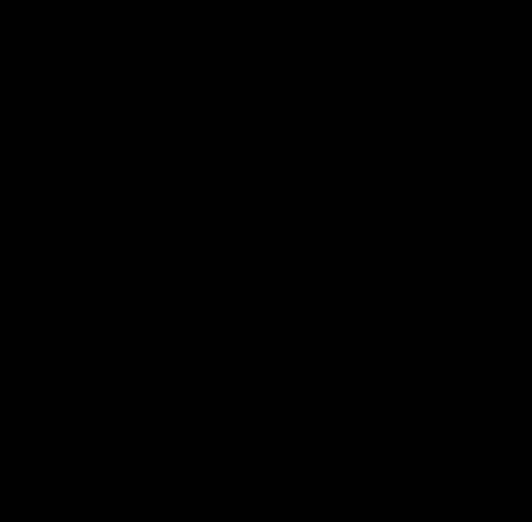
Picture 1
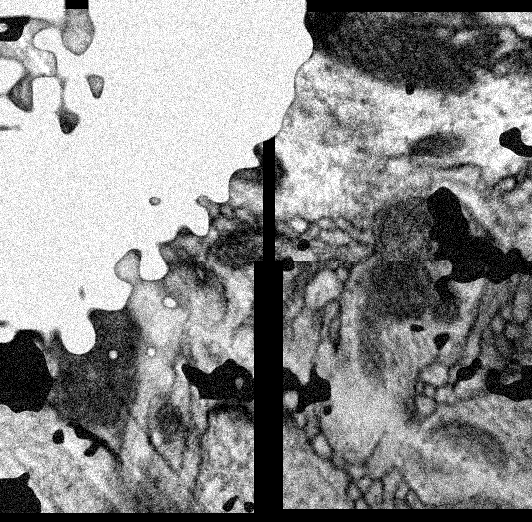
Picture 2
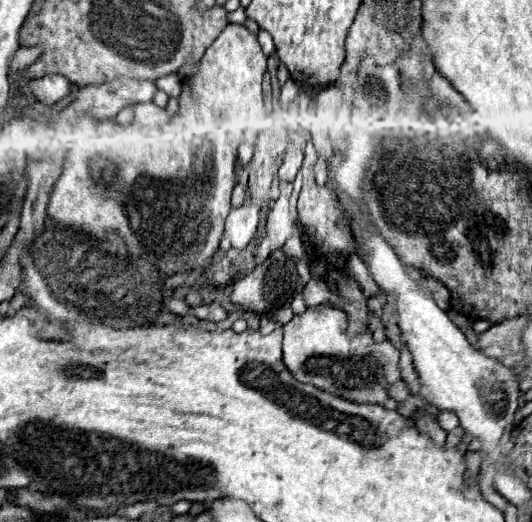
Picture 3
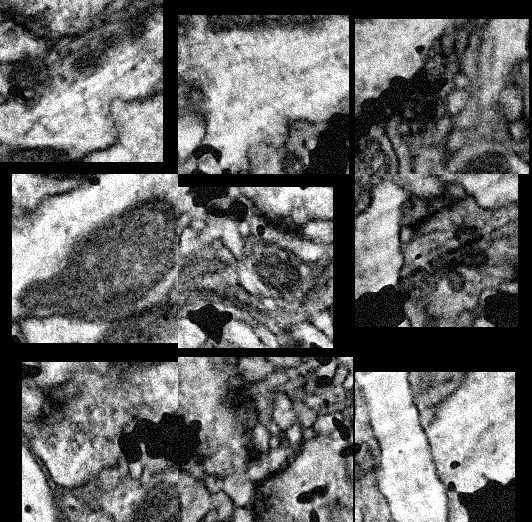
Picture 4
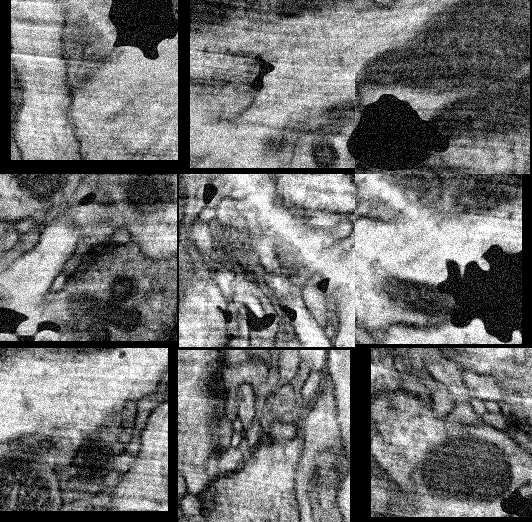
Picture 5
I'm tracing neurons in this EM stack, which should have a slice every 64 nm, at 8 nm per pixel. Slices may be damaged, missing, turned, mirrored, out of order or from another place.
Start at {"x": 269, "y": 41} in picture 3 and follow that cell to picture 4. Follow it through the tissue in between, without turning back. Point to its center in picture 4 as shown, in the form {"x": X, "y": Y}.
{"x": 278, "y": 456}

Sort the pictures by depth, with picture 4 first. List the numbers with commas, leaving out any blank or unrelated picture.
4, 5, 2, 3

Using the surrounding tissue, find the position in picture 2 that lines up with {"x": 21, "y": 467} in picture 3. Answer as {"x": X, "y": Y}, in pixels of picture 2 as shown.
{"x": 466, "y": 48}

